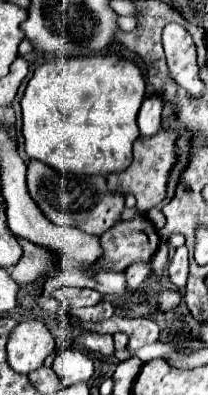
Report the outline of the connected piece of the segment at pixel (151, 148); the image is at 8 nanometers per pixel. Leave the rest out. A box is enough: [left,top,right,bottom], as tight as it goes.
[107,124,179,212]

